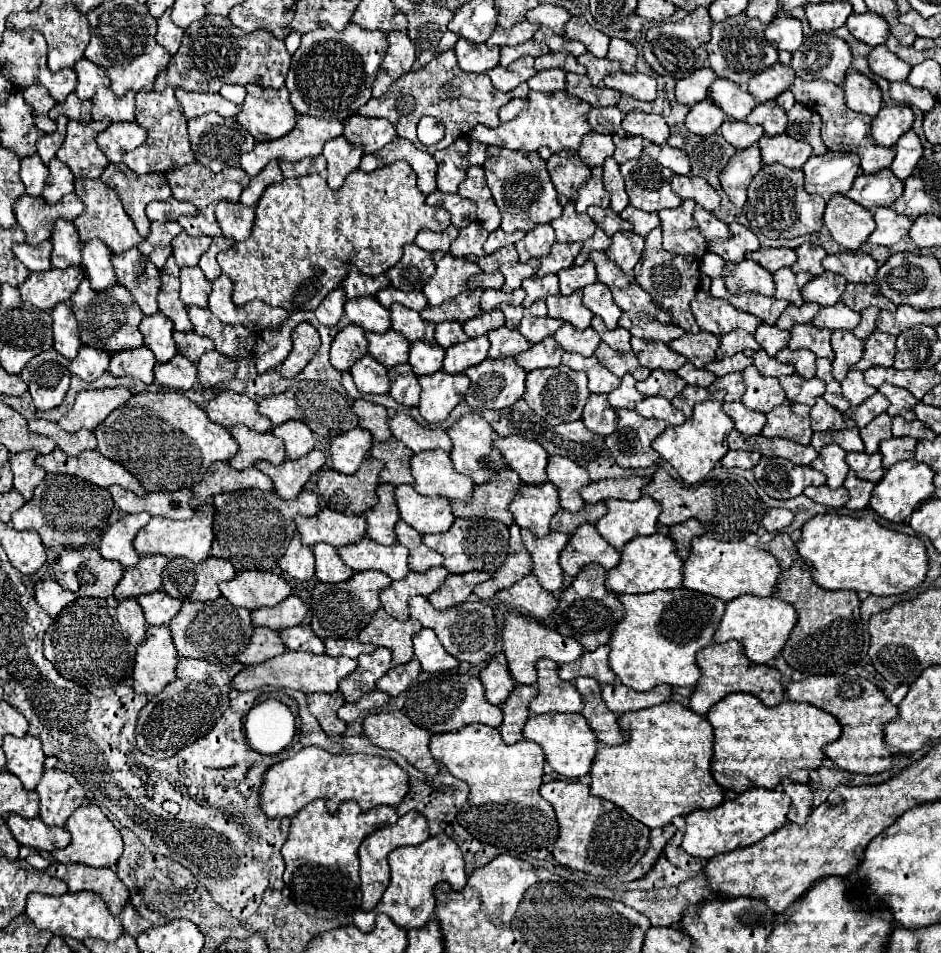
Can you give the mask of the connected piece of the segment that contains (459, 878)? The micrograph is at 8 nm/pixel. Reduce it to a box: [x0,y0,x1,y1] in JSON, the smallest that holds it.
[353,834,467,932]

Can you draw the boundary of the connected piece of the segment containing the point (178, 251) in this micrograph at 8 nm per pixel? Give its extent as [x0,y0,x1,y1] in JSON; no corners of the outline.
[173,232,211,268]

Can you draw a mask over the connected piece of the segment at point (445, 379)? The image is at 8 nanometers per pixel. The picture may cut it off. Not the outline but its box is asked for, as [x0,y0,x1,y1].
[419,370,469,424]

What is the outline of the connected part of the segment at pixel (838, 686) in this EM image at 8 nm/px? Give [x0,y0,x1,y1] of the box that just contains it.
[785,676,897,774]

